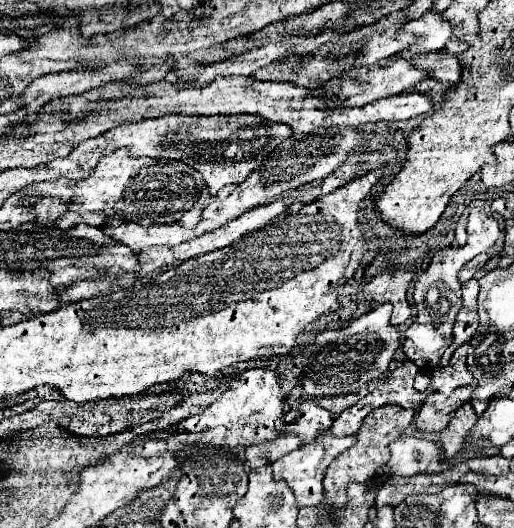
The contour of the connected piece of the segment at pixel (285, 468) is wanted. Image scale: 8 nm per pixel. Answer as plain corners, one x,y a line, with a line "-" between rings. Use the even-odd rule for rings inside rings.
328,430
328,432
322,434
322,438
316,438
316,440
312,440
310,444
300,446
300,448
296,448
294,452
286,454
284,458
272,462
274,478
288,482
288,486
294,490
298,508
304,508
304,506
318,506
320,500
324,500
322,478
324,478
324,474
326,474
328,464
330,464
338,454
342,454
346,448
350,448
354,440
356,440
354,436
342,436
342,438
338,438
338,436
334,436
334,434

